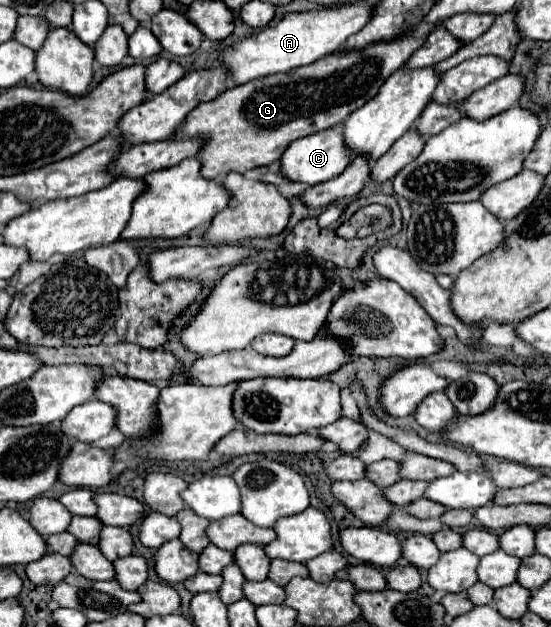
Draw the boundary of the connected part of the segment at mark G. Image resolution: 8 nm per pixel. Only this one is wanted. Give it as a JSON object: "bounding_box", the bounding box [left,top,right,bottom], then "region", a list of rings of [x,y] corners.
{"bounding_box":[180,20,434,180],"region":[[[422,20],[414,32],[404,38],[378,42],[360,52],[334,52],[308,66],[290,70],[288,74],[264,76],[226,88],[218,98],[190,112],[180,138],[196,138],[200,134],[206,138],[198,160],[202,160],[202,176],[210,180],[224,178],[228,172],[244,174],[258,166],[270,166],[284,154],[290,142],[338,126],[348,114],[364,106],[364,102],[378,94],[382,82],[402,68],[414,50],[422,46],[428,32],[434,28],[434,24]]]}

